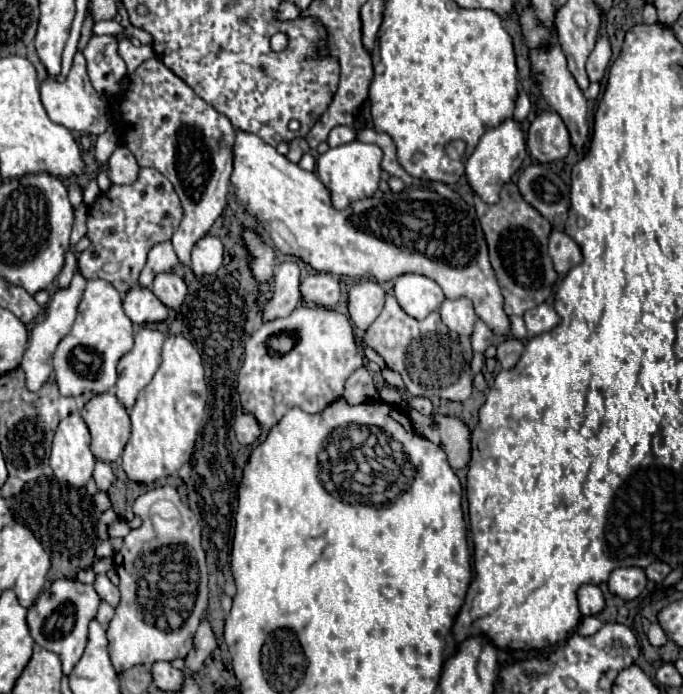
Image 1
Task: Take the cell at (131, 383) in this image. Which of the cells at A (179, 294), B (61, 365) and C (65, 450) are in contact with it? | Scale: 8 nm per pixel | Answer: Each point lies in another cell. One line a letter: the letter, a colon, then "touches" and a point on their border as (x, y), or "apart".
A: apart
B: touches (121, 357)
C: apart

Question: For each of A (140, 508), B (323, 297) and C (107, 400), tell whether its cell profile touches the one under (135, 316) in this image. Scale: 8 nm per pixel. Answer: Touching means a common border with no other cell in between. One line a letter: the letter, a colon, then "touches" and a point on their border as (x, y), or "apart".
A: apart
B: apart
C: apart

